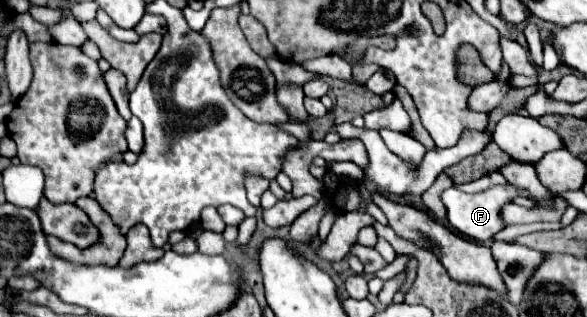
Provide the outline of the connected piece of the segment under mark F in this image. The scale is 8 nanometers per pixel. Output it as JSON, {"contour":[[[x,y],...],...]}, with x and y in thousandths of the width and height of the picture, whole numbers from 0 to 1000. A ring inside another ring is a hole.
{"contour":[[[860,580],[860,587],[836,587],[830,593],[826,606],[813,606],[813,612],[792,612],[785,599],[779,599],[775,587],[761,593],[755,612],[751,612],[751,637],[761,662],[761,694],[768,707],[772,726],[779,726],[782,738],[796,744],[796,751],[806,751],[813,763],[830,763],[836,757],[847,732],[853,732],[860,719],[860,700],[853,694],[853,656],[860,644],[871,644],[874,625],[881,618],[891,618],[891,625],[901,625],[915,644],[928,644],[935,650],[939,631],[911,631],[901,606],[894,606],[891,593],[884,587],[874,587],[874,580]]]}

